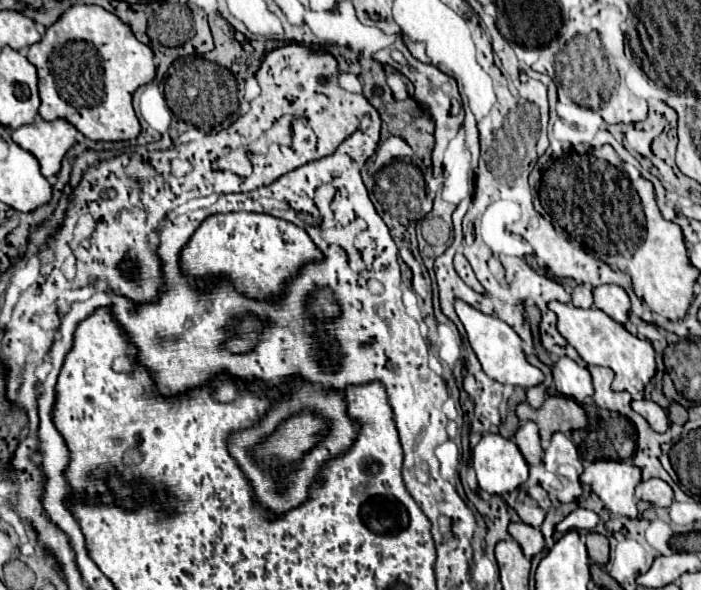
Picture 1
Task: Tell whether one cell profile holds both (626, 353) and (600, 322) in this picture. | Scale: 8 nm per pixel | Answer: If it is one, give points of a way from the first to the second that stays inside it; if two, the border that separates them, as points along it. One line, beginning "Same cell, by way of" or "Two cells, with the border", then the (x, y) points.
Same cell, by way of (612, 338)

